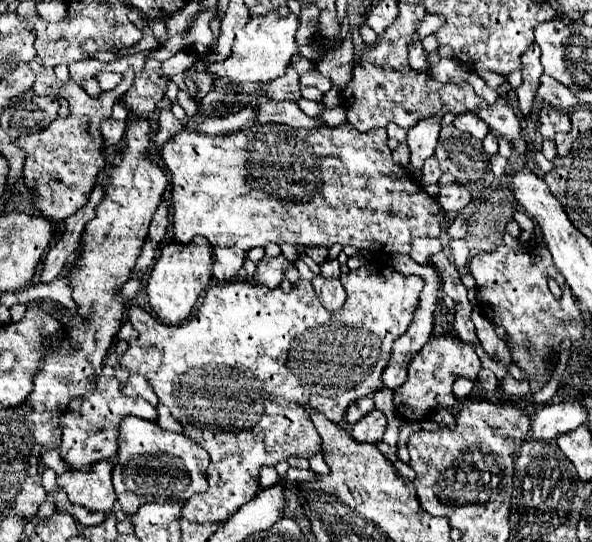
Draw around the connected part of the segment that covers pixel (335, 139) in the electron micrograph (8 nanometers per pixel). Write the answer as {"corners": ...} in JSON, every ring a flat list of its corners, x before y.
{"corners":[[343,122,337,128,315,128,315,150,311,150,311,142,303,142,295,130,289,126,259,126,253,124,249,128,237,130,237,132,227,132,227,134,203,134,195,130,183,130,171,138,171,142,165,142,159,148,159,160,165,170,169,170,171,178,171,202,173,202,173,236,179,242,179,236,205,236,213,248,213,277,219,282,229,282,239,268,243,266,247,250,253,246,265,246,269,242,275,244,303,244,303,246,331,246,331,244,351,244,357,250,369,250,369,252,395,252,395,254,409,254,411,252,411,240,413,238,439,238,441,232,441,222,446,212,431,202,429,194,423,190,423,186,413,184,411,176,407,170,397,166,391,160,391,150,387,146,387,132,385,128,373,128,369,132,359,132,351,124]]}

